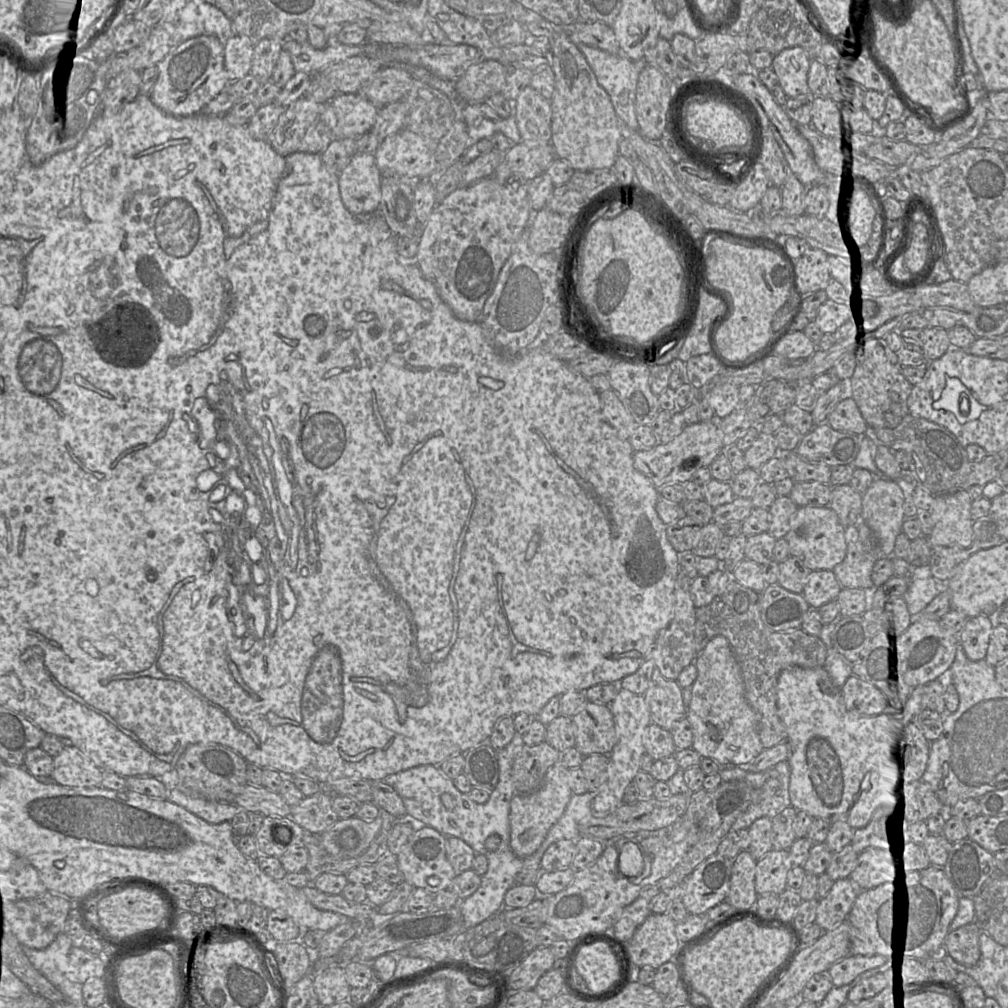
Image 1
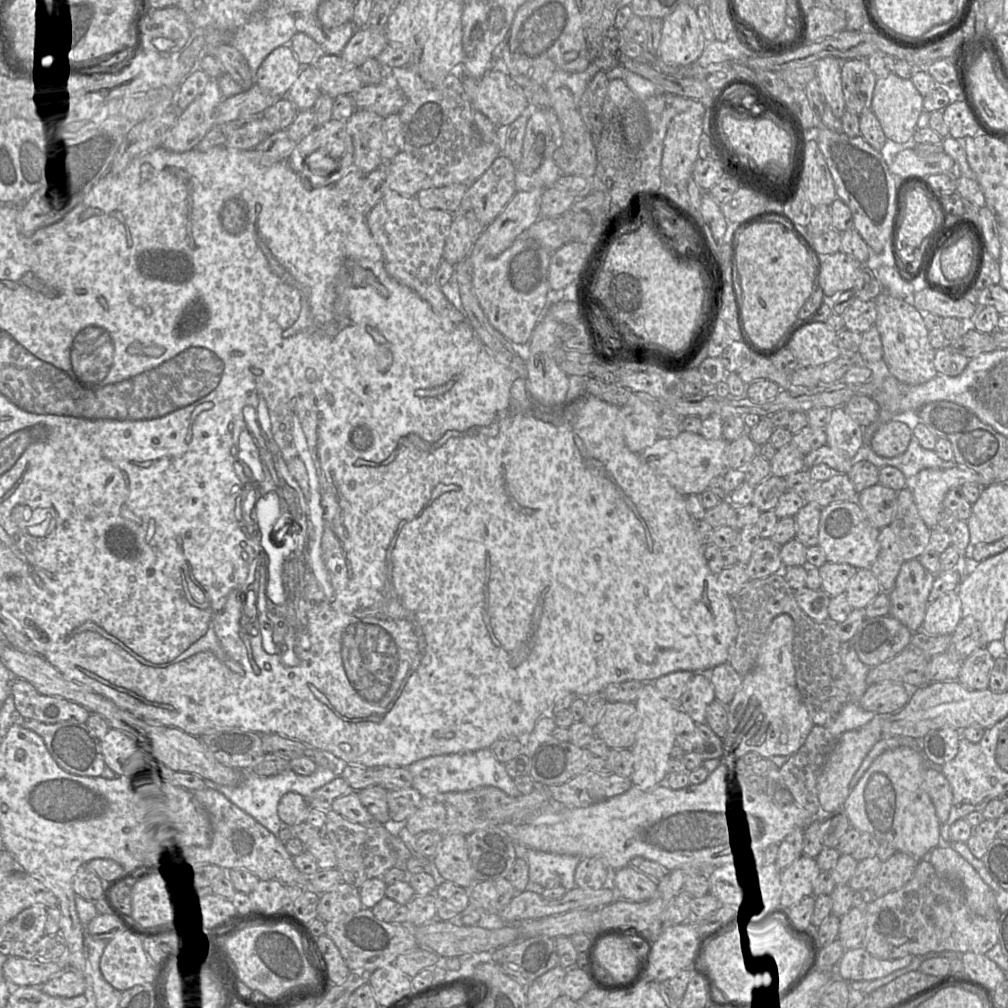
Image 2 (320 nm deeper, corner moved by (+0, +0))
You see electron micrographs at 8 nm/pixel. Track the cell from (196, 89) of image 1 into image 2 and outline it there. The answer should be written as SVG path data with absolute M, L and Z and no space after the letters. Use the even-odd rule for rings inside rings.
M210 78L204 91L180 112L174 126L166 133L161 147L176 153L192 150L197 147L212 127L261 114L278 99L257 85L234 96L224 98L217 81Z

